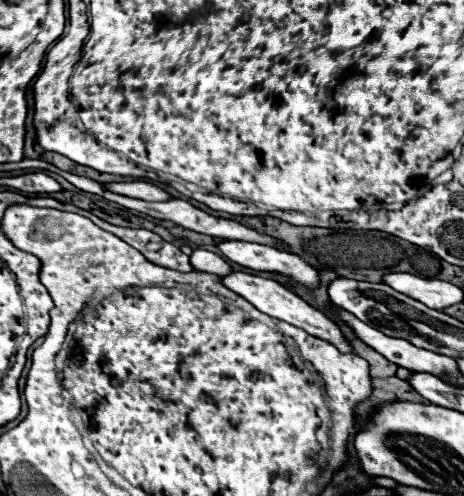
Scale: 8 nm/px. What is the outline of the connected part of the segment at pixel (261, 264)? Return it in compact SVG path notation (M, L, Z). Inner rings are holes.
M223 240L217 244L223 256L235 264L247 266L259 272L279 272L295 278L299 284L307 288L315 288L319 284L319 276L315 268L305 264L297 254L277 250L271 246L239 242L239 240Z

